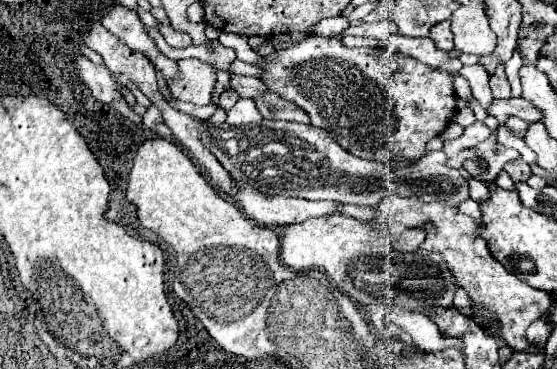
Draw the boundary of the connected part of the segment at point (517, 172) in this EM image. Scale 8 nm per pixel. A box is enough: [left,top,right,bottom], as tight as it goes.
[504,158,532,182]

